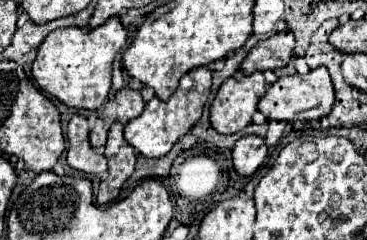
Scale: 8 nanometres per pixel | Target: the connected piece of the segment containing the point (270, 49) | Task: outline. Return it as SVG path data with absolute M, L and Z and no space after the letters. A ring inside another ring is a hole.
M289 30L273 34L271 38L261 40L257 46L253 46L253 50L241 64L241 72L247 76L257 70L265 72L285 68L291 60L293 48L295 48L295 36Z

